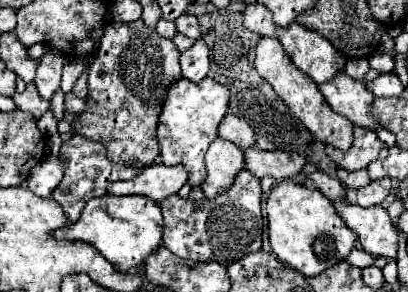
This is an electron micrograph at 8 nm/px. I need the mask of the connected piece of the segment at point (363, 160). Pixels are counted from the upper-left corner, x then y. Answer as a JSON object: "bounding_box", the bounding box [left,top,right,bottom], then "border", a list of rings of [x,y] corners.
{"bounding_box":[326,127,388,171],"border":[[[354,127],[354,145],[350,151],[342,153],[336,147],[326,147],[328,157],[346,171],[366,169],[372,161],[384,161],[388,157],[388,145],[378,139],[374,131],[366,131],[362,127]]]}

